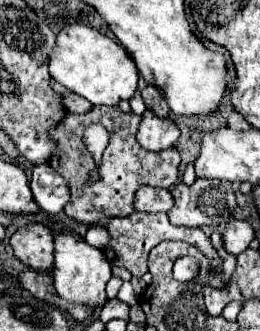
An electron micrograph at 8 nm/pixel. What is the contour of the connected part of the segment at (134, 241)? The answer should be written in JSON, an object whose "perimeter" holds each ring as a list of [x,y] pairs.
{"perimeter":[[[133,212],[131,216],[109,220],[109,224],[105,228],[107,228],[109,236],[111,236],[107,246],[103,248],[107,260],[113,266],[121,266],[121,268],[129,270],[133,276],[143,276],[147,272],[147,254],[149,254],[149,250],[153,246],[157,246],[163,240],[183,240],[187,244],[193,244],[205,254],[205,258],[211,260],[211,264],[215,268],[219,268],[219,264],[221,264],[221,262],[217,262],[215,248],[209,250],[209,238],[199,228],[177,228],[177,226],[173,226],[169,222],[167,214],[159,214],[159,212],[157,214],[139,214],[139,212]]]}

